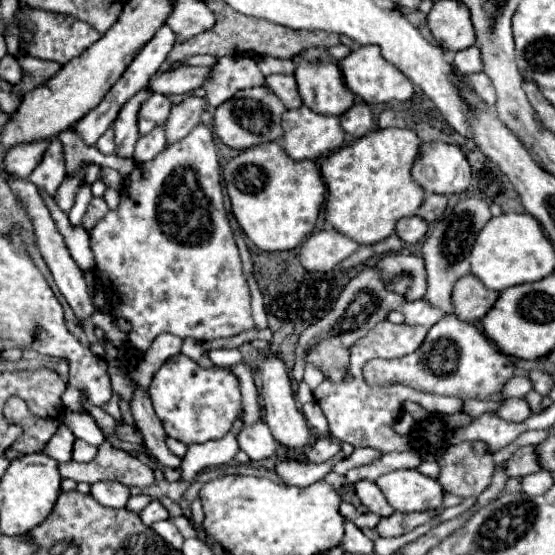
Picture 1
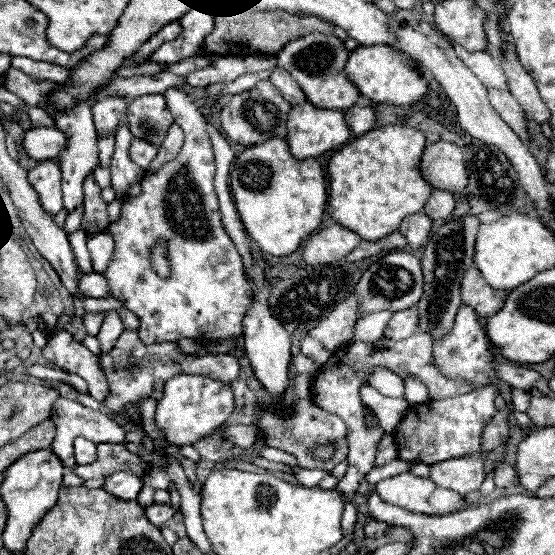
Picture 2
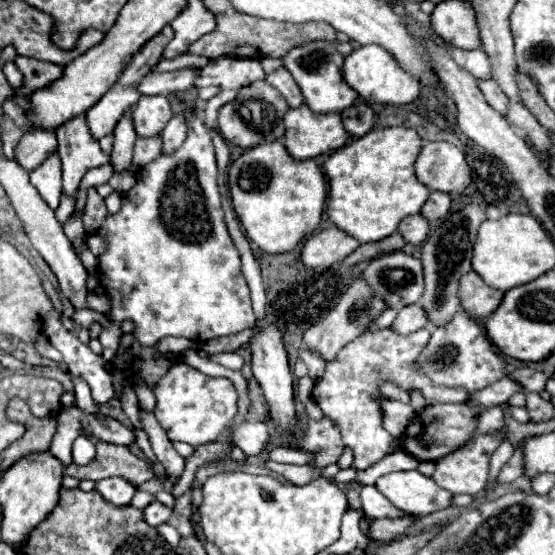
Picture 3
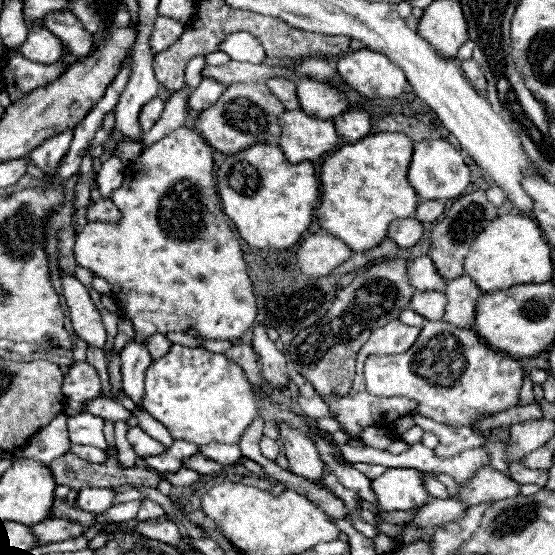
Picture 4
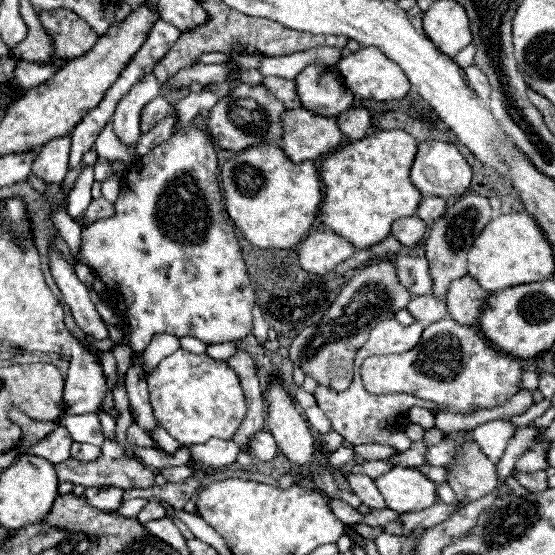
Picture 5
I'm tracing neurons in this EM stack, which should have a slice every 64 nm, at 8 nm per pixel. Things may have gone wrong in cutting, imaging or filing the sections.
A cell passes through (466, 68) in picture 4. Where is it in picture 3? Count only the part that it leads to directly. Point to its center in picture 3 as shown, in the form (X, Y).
(490, 89)

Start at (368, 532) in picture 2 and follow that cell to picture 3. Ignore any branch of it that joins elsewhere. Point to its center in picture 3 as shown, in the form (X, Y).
(380, 530)

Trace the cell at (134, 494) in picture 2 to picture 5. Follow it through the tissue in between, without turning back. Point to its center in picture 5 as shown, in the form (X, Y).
(105, 499)

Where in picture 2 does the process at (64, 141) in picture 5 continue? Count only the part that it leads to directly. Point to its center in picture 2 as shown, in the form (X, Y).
(46, 180)

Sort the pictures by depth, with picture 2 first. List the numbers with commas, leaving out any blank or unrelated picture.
2, 3, 1, 5, 4

